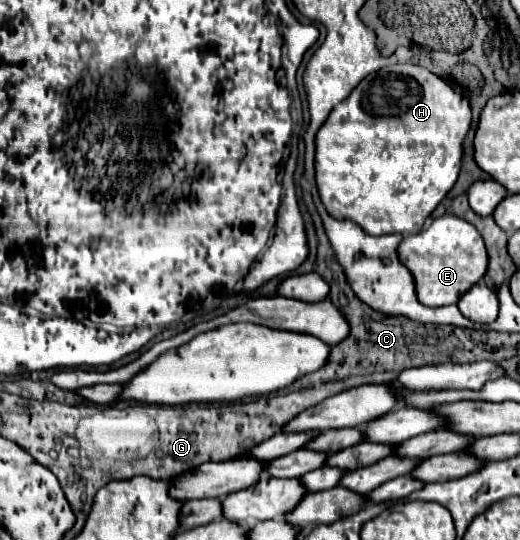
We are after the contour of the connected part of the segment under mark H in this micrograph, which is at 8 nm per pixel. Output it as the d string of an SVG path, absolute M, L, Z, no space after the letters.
M397 63L385 69L379 69L371 75L367 75L349 95L349 99L341 101L325 121L325 125L317 133L317 153L315 153L315 171L317 171L317 187L323 205L327 207L329 215L335 219L349 219L355 221L367 235L389 235L389 233L419 233L423 229L425 219L435 211L435 207L443 201L443 197L449 193L449 189L455 185L461 169L461 157L463 157L463 141L471 127L471 105L465 97L461 97L457 91L453 91L443 79L433 75L431 71L413 65L413 63Z

